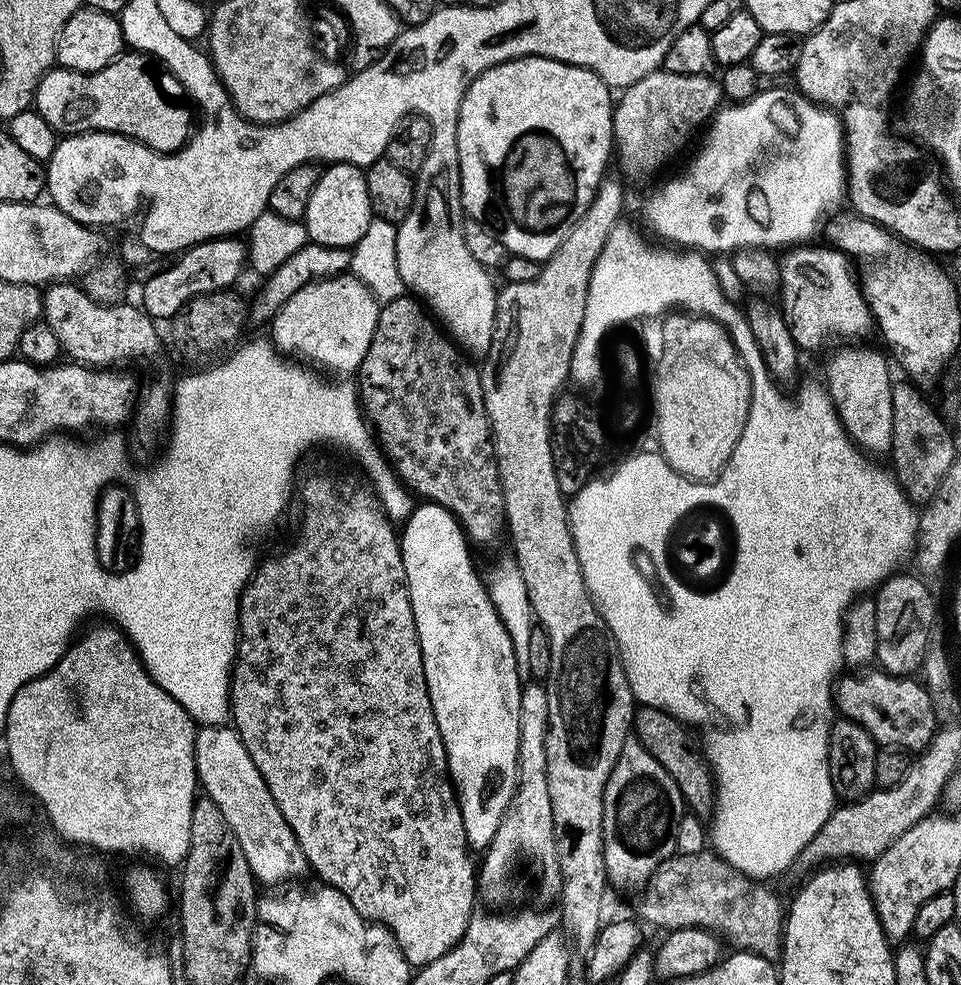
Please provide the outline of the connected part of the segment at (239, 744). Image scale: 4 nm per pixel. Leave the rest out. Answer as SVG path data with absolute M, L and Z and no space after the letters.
M201 725L197 731L195 736L195 764L196 764L196 776L201 789L205 795L208 795L211 800L214 802L216 806L222 812L222 816L226 818L226 822L229 822L231 828L234 830L235 834L238 837L238 842L241 843L242 854L245 855L246 860L250 865L250 870L252 875L256 877L257 881L261 884L276 884L272 886L280 886L280 884L286 881L288 878L296 878L302 875L305 870L309 869L308 859L305 856L305 852L301 848L301 844L297 840L297 836L294 834L292 829L289 826L289 823L286 822L285 815L282 814L281 807L278 806L277 800L274 798L272 794L270 794L269 787L266 786L265 779L262 778L261 771L258 770L256 764L254 764L253 758L250 756L249 751L246 750L245 744L242 742L239 735L237 735L235 729L230 727L229 725Z

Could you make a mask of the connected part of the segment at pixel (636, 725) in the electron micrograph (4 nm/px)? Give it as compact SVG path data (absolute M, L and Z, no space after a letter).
M637 707L636 717L632 720L632 732L658 762L678 782L678 790L684 795L684 803L690 809L691 815L701 818L711 817L716 803L716 785L712 778L712 769L705 760L701 745L697 737L680 721L675 720L670 713L661 708Z

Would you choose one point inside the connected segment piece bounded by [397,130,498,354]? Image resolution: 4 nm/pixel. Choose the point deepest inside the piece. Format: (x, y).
(432, 259)

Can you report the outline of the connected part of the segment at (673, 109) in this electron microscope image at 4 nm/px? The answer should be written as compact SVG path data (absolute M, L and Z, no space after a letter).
M657 70L619 93L612 109L614 152L620 156L620 168L632 180L648 180L660 172L688 144L688 136L699 133L716 115L722 104L721 81L711 75L674 74Z

